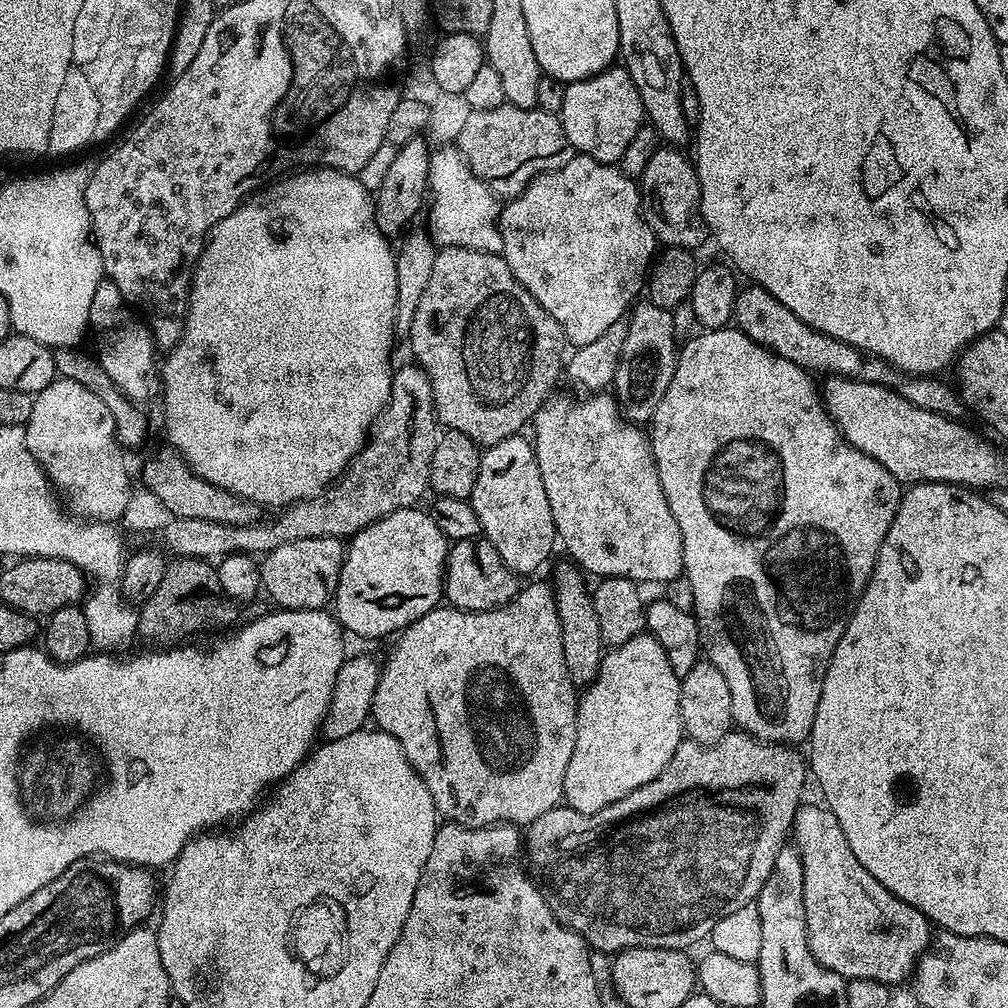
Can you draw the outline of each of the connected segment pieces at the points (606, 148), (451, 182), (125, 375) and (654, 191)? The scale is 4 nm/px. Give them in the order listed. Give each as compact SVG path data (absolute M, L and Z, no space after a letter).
M622 66L607 68L604 72L594 74L585 80L573 80L565 83L562 94L562 110L558 114L562 130L566 130L566 138L570 146L582 156L589 156L603 164L619 165L626 148L633 141L638 130L646 124L642 98L638 98L638 86L634 86L634 78Z
M449 146L431 153L428 161L428 187L430 189L430 210L427 227L437 245L445 248L469 248L479 252L503 253L500 233L501 201L480 180L464 161L459 148Z
M107 278L100 281L98 290L94 290L94 302L90 302L88 319L91 335L96 335L95 355L100 361L102 370L110 374L110 382L127 400L145 402L152 395L161 391L162 385L158 375L158 349L152 338L152 329L125 300L122 290L114 286Z
M676 146L657 148L638 179L640 202L644 220L661 245L696 250L704 239L709 239L710 233L700 209L700 183L695 163L680 152L683 151Z

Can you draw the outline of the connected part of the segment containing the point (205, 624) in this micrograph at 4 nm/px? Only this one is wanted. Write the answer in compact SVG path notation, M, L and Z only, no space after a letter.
M176 558L169 563L162 582L158 582L158 590L139 605L140 621L136 630L139 639L149 640L152 643L149 645L179 646L203 628L227 629L235 625L241 619L240 608L241 605L222 590L215 563Z

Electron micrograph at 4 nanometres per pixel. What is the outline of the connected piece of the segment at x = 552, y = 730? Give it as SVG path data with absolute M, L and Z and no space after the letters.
M525 583L509 604L485 612L464 612L461 608L438 606L430 614L422 614L418 622L404 629L395 637L396 645L383 661L378 690L374 690L371 719L381 732L398 738L410 766L426 782L430 798L434 798L437 813L445 821L461 824L463 828L490 828L493 824L527 826L534 818L542 818L546 810L557 807L564 800L566 766L570 766L570 754L574 754L574 734L576 733L576 706L578 688L566 674L566 658L562 655L562 626L558 622L556 599L551 583Z

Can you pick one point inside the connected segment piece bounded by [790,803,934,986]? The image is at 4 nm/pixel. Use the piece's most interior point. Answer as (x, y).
(856, 929)

